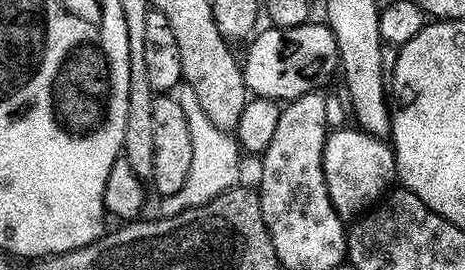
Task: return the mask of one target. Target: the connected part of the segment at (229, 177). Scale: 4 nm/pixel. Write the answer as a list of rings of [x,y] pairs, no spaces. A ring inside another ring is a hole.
[[[186,86],[176,88],[173,98],[179,103],[181,111],[189,122],[189,138],[193,138],[193,166],[189,170],[189,178],[185,186],[176,194],[175,204],[171,204],[171,208],[182,208],[184,212],[189,212],[213,202],[221,193],[229,191],[240,183],[241,150],[230,135],[220,131],[208,119],[205,110],[201,108],[197,94],[191,88]]]

